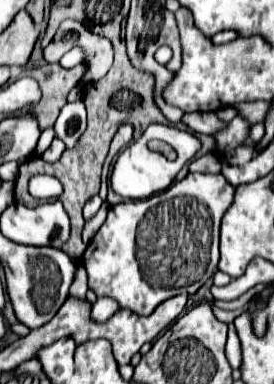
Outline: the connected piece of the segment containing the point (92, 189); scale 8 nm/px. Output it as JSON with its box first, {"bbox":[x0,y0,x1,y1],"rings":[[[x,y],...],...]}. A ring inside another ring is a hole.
{"bbox":[16,23,164,259],"rings":[[[124,23],[120,25],[120,49],[114,49],[114,65],[108,71],[108,75],[96,83],[92,83],[92,89],[84,91],[84,101],[88,107],[88,131],[84,131],[84,135],[78,139],[74,149],[66,149],[62,153],[62,157],[56,163],[48,163],[44,159],[30,159],[24,161],[20,165],[18,171],[18,179],[16,179],[16,203],[26,205],[26,207],[36,207],[42,201],[34,199],[28,193],[28,179],[36,173],[46,173],[56,177],[62,187],[64,193],[60,195],[60,201],[64,203],[66,213],[70,215],[72,221],[72,231],[70,231],[70,241],[64,245],[64,253],[68,253],[72,259],[80,259],[86,245],[82,241],[82,229],[84,229],[84,219],[82,219],[82,207],[84,203],[98,195],[100,189],[100,173],[102,173],[102,163],[108,155],[108,147],[110,141],[114,137],[114,133],[118,131],[118,127],[122,123],[132,123],[136,129],[136,137],[140,137],[148,125],[152,123],[164,123],[164,113],[156,107],[154,101],[154,75],[148,71],[136,71],[136,67],[132,67],[130,57],[126,53],[126,43],[124,43]]]}

